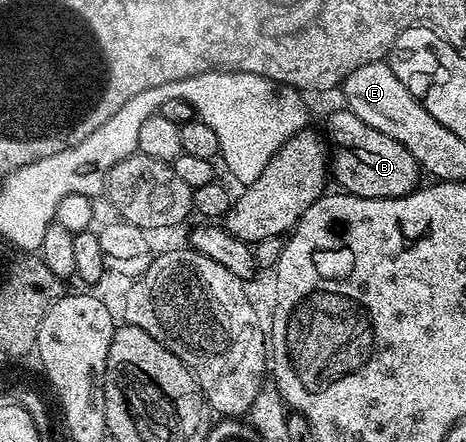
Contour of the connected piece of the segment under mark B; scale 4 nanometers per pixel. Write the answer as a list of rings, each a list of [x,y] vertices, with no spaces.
[[[345,107],[326,119],[325,129],[331,146],[331,177],[334,182],[337,180],[341,184],[338,186],[344,192],[367,199],[391,199],[407,195],[418,188],[419,166],[415,155],[411,155],[403,143],[391,139],[391,135],[375,131],[375,127],[363,123],[363,119]]]

